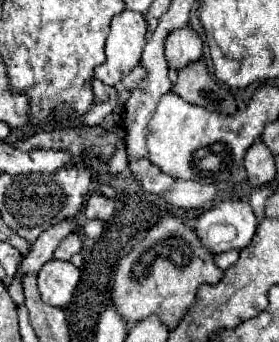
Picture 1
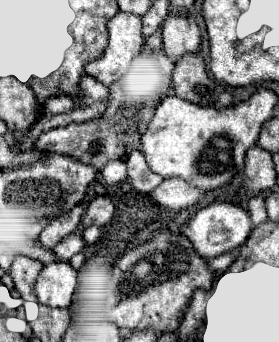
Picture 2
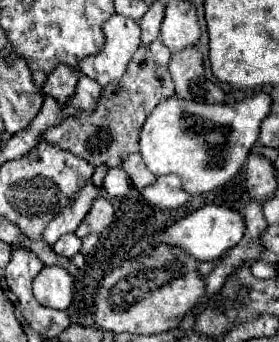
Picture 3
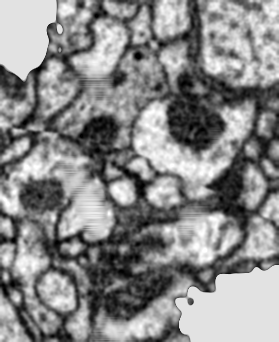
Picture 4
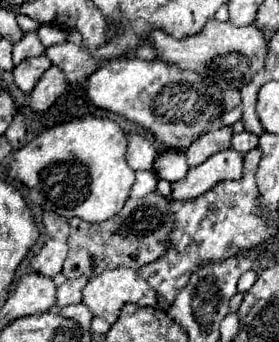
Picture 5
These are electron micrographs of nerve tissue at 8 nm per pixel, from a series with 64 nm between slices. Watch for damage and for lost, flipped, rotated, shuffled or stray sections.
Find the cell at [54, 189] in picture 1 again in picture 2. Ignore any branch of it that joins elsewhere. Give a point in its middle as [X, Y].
[28, 199]

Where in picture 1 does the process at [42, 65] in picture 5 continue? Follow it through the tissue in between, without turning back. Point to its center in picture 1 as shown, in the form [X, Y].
[277, 205]

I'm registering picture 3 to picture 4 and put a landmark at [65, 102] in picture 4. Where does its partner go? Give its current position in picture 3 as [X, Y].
[72, 104]

